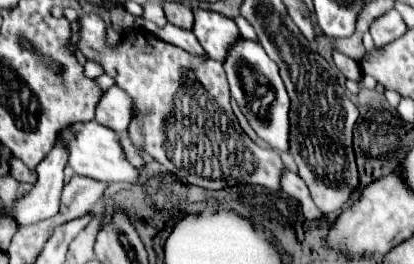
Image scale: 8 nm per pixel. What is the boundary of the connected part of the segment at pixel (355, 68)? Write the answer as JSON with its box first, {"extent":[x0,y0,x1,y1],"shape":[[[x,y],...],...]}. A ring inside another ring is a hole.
{"extent":[333,52,363,84],"shape":[[[335,52],[335,54],[333,54],[333,60],[335,60],[335,66],[343,72],[343,76],[345,76],[345,78],[351,78],[351,80],[355,80],[357,84],[361,84],[363,74],[361,74],[361,68],[359,68],[359,64],[357,64],[355,60],[345,58],[345,56],[341,56],[339,52]]]}

